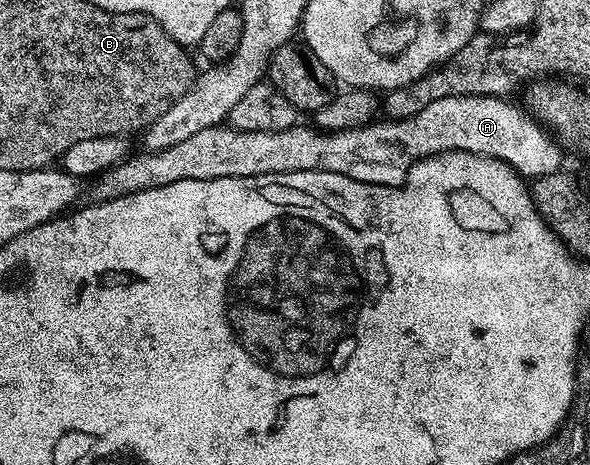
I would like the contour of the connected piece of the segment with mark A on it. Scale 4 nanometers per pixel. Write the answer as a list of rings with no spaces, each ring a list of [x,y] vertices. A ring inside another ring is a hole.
[[[452,95],[451,97],[439,97],[439,101],[431,101],[431,105],[427,105],[427,109],[419,109],[419,113],[415,113],[410,119],[390,119],[386,118],[385,123],[377,123],[378,121],[370,121],[362,127],[346,127],[343,131],[324,131],[314,129],[312,126],[301,127],[302,125],[294,125],[283,129],[282,131],[238,131],[232,125],[216,125],[199,129],[199,133],[192,134],[185,141],[179,141],[177,145],[171,145],[162,151],[151,151],[148,153],[140,153],[132,159],[126,158],[117,164],[116,167],[109,168],[92,184],[93,199],[100,201],[102,199],[114,199],[115,197],[123,197],[130,195],[136,191],[143,189],[151,189],[152,187],[162,187],[163,185],[171,185],[171,181],[187,181],[188,179],[214,179],[215,177],[251,177],[252,175],[266,175],[267,173],[279,173],[280,171],[335,171],[343,173],[357,181],[364,183],[384,183],[386,187],[396,187],[404,184],[409,171],[413,168],[413,164],[426,159],[429,155],[439,155],[443,151],[470,151],[476,155],[486,155],[489,159],[501,159],[504,163],[509,164],[518,175],[522,177],[540,177],[542,175],[556,175],[562,170],[561,167],[561,147],[562,144],[524,106],[509,103],[508,98],[500,95]]]

